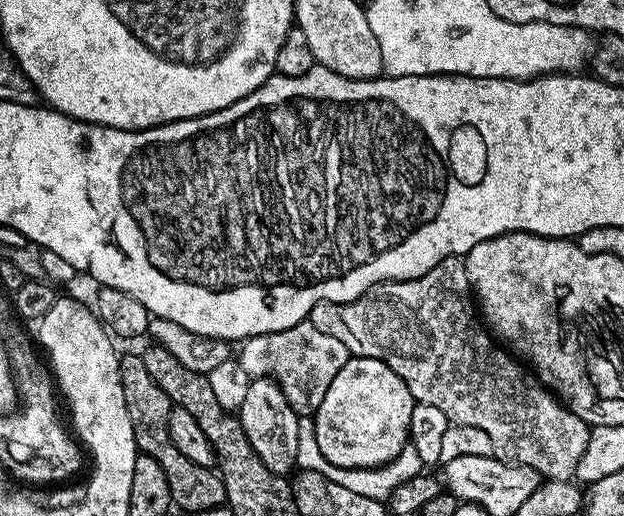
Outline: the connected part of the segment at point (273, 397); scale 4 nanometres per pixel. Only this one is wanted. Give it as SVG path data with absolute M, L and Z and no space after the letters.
M254 378L247 388L247 397L243 400L239 417L243 424L243 432L247 432L247 440L251 440L251 448L259 452L259 460L271 468L271 472L288 475L289 469L297 466L299 452L300 417L287 404L287 396L272 378Z

